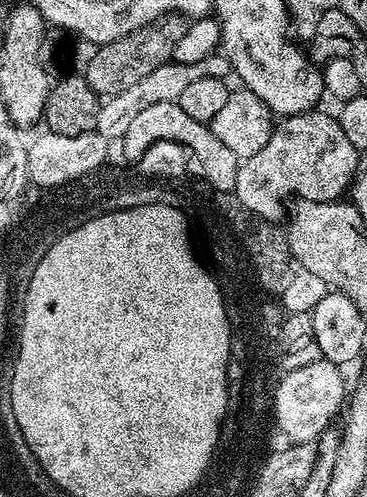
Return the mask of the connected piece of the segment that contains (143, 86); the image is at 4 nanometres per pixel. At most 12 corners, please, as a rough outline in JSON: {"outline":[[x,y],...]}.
{"outline":[[172,60],[102,100],[95,132],[120,142],[145,108],[190,83],[230,76],[229,60]]}

